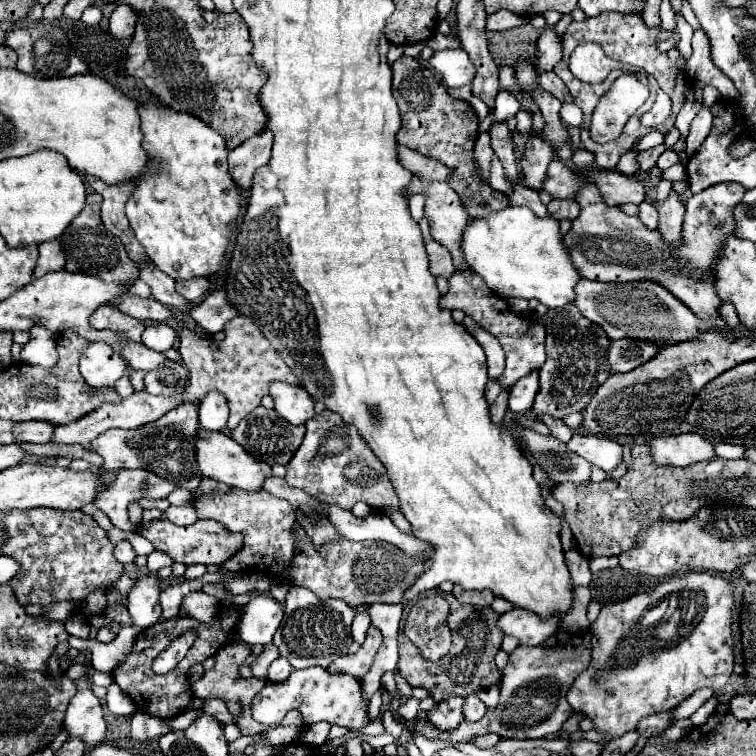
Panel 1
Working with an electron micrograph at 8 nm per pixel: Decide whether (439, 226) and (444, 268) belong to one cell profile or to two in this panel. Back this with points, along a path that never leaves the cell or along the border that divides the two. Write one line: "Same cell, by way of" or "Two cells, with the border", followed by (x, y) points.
Two cells, with the border (425, 217), (428, 219), (432, 238), (438, 244), (448, 249), (455, 271)

